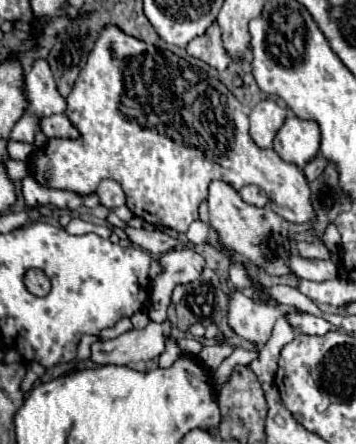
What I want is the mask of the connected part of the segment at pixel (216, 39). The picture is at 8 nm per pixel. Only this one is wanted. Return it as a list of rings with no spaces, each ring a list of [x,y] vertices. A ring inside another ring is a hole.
[[[212,23],[202,37],[192,39],[188,43],[186,51],[188,51],[188,55],[212,65],[218,71],[224,71],[230,65],[230,61],[232,61],[230,53],[224,49],[222,31],[220,31],[218,23]]]

